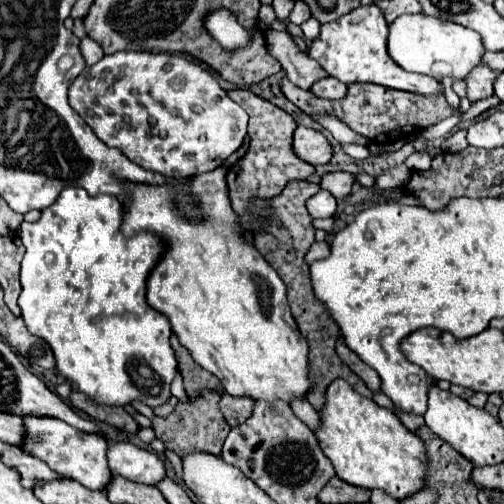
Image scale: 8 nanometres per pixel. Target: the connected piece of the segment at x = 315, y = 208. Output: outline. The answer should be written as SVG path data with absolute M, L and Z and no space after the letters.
M320 190L312 198L308 198L306 208L312 218L330 218L336 212L336 200L328 190Z

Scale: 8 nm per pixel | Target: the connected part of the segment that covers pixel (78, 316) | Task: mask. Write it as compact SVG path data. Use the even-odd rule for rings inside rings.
M68 186L66 190L62 190L62 194L58 196L58 200L42 210L40 218L30 224L30 222L24 222L19 227L17 232L18 237L22 240L24 248L26 248L26 254L24 254L24 260L22 260L22 318L26 322L26 328L46 340L50 344L50 348L54 350L54 356L56 356L56 368L58 372L72 380L80 392L92 396L92 400L96 400L98 404L110 404L110 406L126 406L130 404L132 400L142 400L144 404L148 404L150 408L156 408L160 404L164 404L170 396L170 384L174 380L174 374L178 372L178 362L176 362L176 356L174 356L174 350L170 346L170 336L172 336L172 326L170 326L170 320L168 316L164 316L162 312L150 308L146 300L146 280L152 272L152 268L158 264L158 260L164 256L166 252L166 242L160 240L158 234L152 234L152 232L140 232L140 234L134 234L134 236L124 236L120 232L120 224L122 224L122 214L124 214L124 206L118 198L114 196L90 196L84 188L74 188L74 186Z

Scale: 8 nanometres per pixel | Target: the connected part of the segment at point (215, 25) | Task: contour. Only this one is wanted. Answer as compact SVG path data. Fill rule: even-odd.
M218 10L218 12L208 14L206 28L226 50L244 48L250 40L250 32L246 28L242 28L238 24L236 16L228 10Z

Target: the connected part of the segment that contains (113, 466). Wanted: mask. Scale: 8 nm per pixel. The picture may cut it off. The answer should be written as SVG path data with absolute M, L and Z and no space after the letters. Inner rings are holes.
M116 442L108 448L108 464L114 476L124 476L148 486L166 478L164 462L154 452L128 442Z

